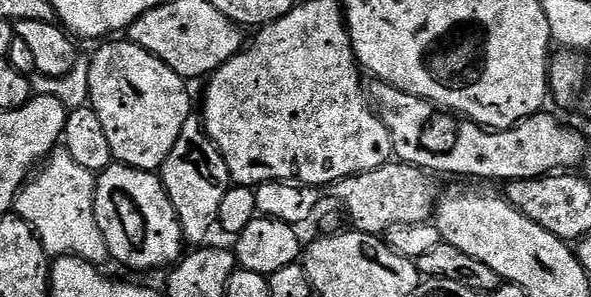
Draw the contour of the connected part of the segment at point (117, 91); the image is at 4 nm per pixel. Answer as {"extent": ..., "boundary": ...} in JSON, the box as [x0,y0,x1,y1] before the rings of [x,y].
{"extent":[88,39,193,171],"boundary":[[[112,39],[88,61],[88,100],[102,119],[113,158],[121,165],[156,171],[163,166],[182,127],[193,116],[185,78],[127,39]]]}

